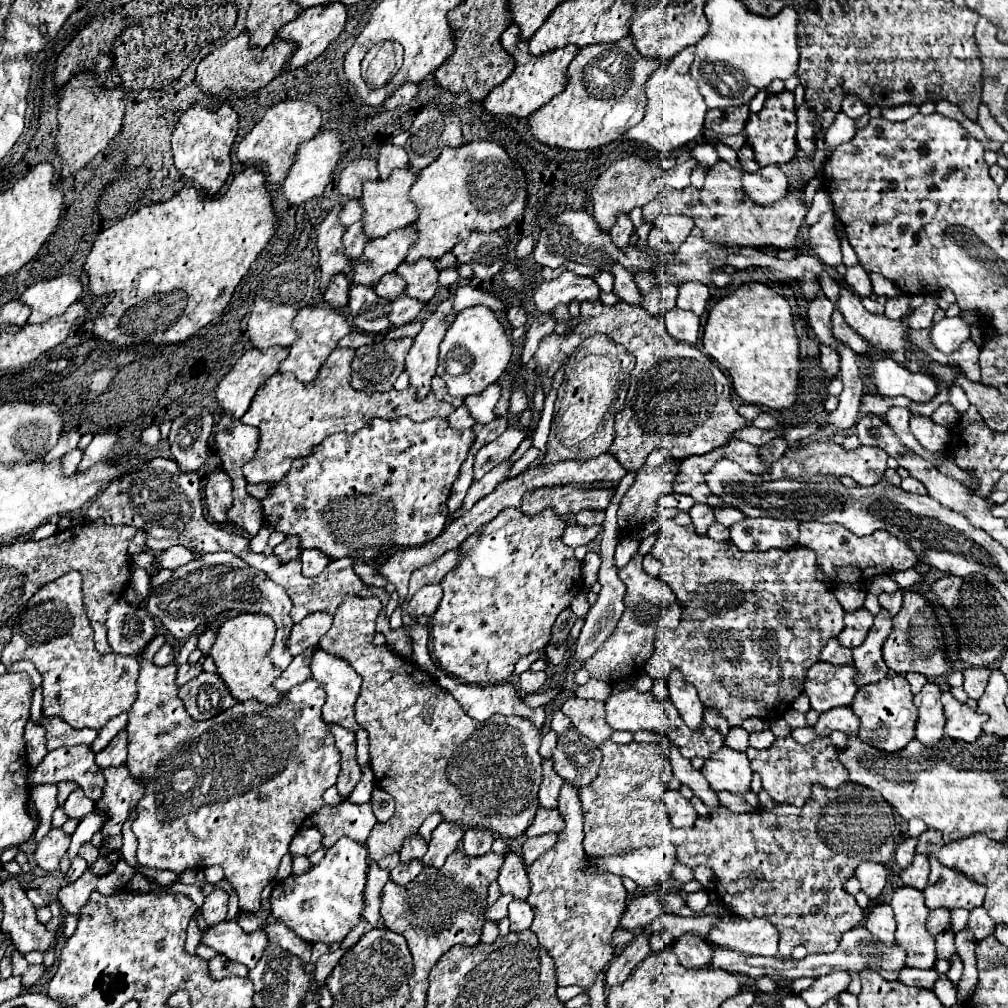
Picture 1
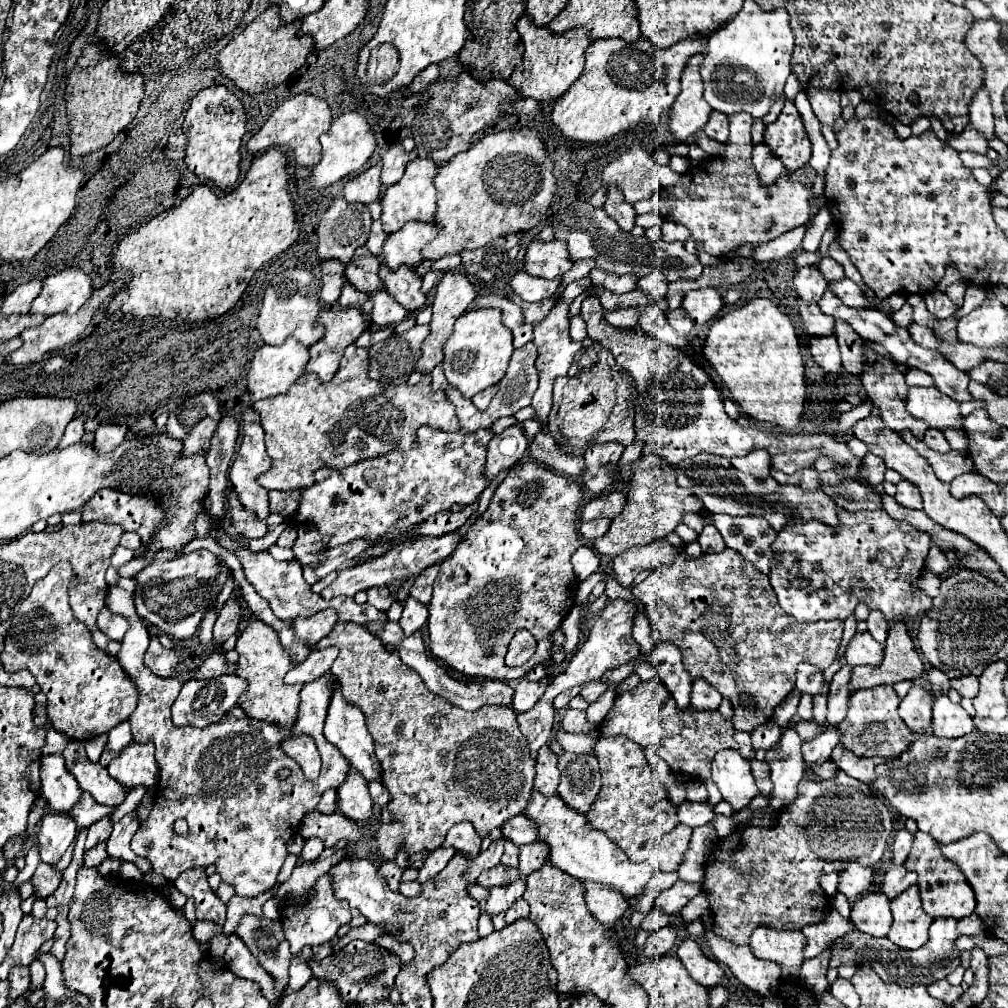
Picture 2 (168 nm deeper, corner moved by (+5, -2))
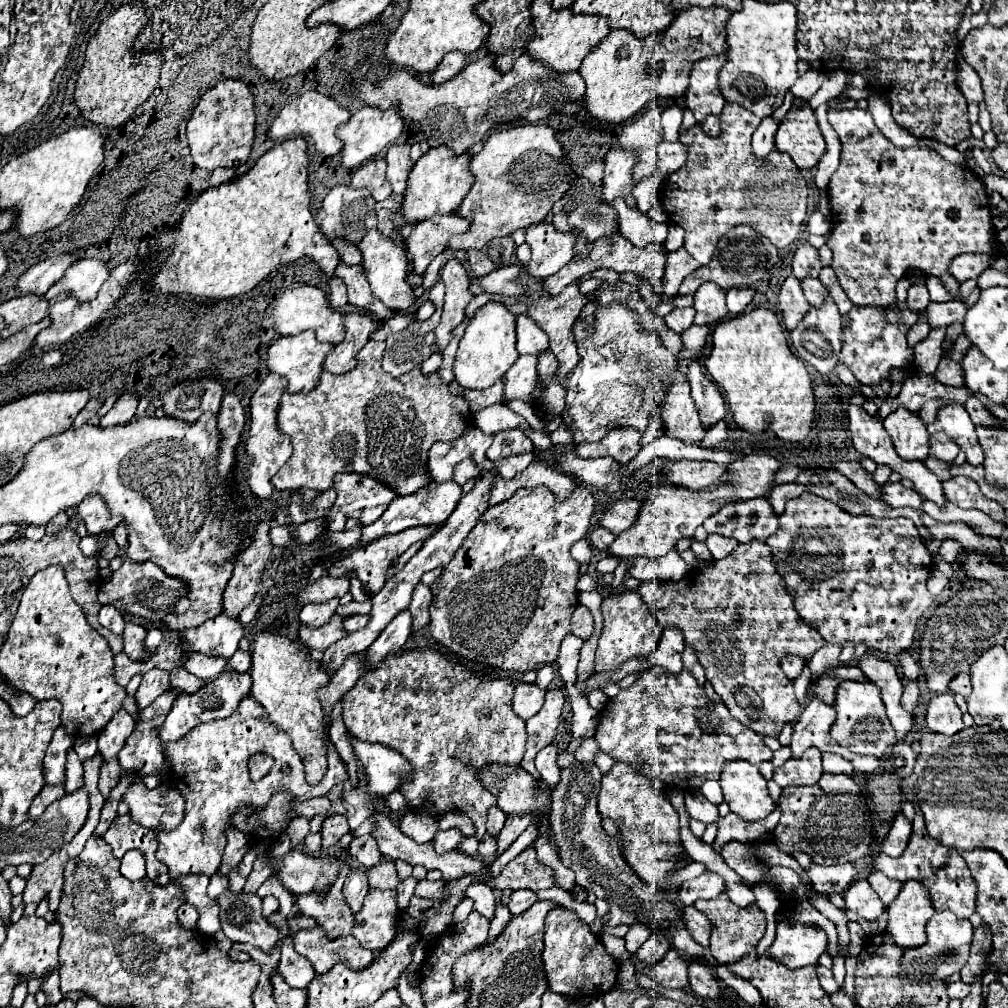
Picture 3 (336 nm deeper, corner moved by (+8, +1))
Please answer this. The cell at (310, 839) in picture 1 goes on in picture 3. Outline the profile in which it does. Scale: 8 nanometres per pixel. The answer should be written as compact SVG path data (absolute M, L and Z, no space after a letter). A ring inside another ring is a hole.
M308 833L306 835L306 839L304 839L304 851L308 853L308 855L316 855L320 849L322 849L322 845L320 845L320 833Z

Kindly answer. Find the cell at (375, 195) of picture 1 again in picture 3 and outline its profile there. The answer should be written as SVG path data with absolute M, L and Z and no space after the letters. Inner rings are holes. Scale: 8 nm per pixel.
M446 145L428 149L416 163L414 169L408 175L408 189L404 189L404 197L400 203L400 209L404 213L406 221L424 221L434 215L446 215L454 213L458 205L462 203L464 195L470 191L472 175L468 173L468 161L470 155L454 155Z

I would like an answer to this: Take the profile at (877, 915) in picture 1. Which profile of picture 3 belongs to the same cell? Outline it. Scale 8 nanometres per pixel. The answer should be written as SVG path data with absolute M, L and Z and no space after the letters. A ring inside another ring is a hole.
M858 879L846 889L844 901L846 901L848 911L852 911L854 915L858 915L866 921L876 921L884 913L884 905L882 905L880 897L868 885L866 879Z

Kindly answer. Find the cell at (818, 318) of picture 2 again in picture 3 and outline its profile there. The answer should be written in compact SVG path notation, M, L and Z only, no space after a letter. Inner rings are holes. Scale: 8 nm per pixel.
M790 275L782 289L780 289L780 295L778 295L778 303L780 303L780 309L784 313L784 325L792 331L796 329L796 325L800 323L800 317L804 317L804 313L808 313L810 305L802 293L802 287L800 287L800 281Z

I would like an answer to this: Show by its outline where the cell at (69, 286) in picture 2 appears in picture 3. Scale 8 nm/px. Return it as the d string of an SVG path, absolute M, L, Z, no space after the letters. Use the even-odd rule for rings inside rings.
M80 259L72 267L66 269L64 277L48 289L44 299L52 301L58 295L68 295L80 299L80 303L92 301L100 289L100 285L108 279L108 267L98 259Z

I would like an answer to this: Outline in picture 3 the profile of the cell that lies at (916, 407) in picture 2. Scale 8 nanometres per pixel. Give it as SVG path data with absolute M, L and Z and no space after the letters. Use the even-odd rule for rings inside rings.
M948 403L942 405L938 409L938 415L934 421L926 423L928 433L944 433L948 437L952 437L966 453L968 463L972 465L980 465L984 461L984 453L980 449L980 443L976 439L976 431L974 431L974 423L970 419L970 415L966 413L964 405L958 403Z

